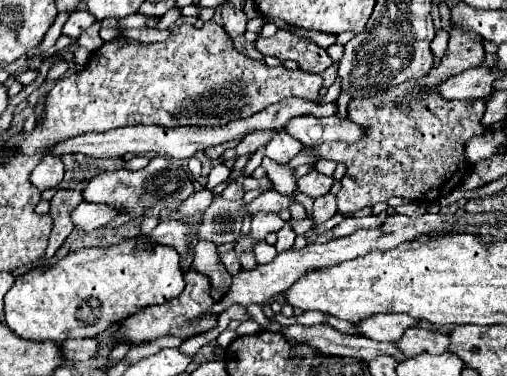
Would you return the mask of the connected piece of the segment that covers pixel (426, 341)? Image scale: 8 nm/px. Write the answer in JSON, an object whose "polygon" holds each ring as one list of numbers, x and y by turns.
{"polygon":[[413,326,413,328,407,328,405,334,395,344,405,358,413,358,421,352,443,354,443,352,447,352,447,342,449,342,449,338,441,332,423,330,423,328]]}

